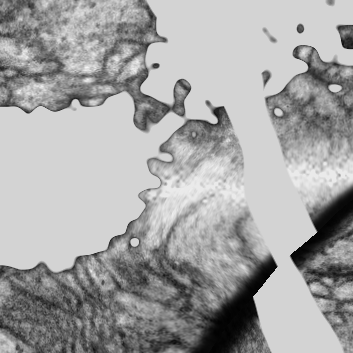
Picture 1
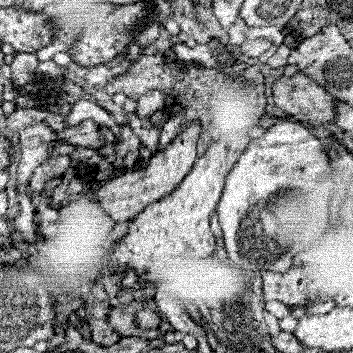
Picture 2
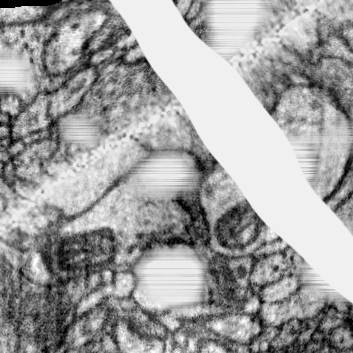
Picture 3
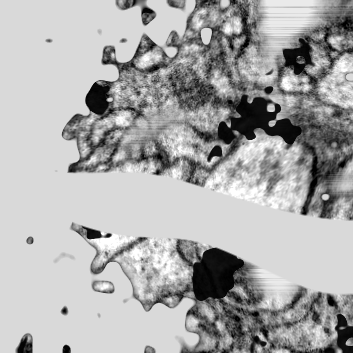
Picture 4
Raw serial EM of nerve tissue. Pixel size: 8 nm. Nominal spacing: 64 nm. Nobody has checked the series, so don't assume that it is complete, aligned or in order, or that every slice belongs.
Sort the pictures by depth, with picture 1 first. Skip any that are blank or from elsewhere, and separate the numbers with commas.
1, 2, 3, 4

